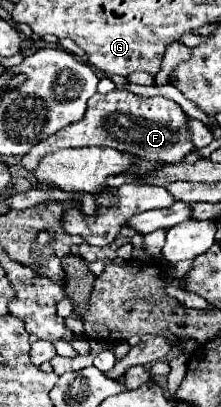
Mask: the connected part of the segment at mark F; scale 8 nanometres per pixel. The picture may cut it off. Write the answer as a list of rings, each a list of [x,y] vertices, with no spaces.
[[[114,89],[106,95],[96,93],[92,99],[88,99],[84,119],[66,125],[54,137],[48,137],[42,143],[34,145],[30,153],[18,161],[18,165],[32,171],[36,169],[36,163],[40,163],[40,157],[44,157],[46,153],[54,153],[66,147],[88,147],[88,145],[114,147],[146,161],[164,161],[164,163],[178,163],[186,153],[192,151],[192,143],[188,141],[188,131],[186,131],[186,115],[178,103],[166,97],[140,97],[130,91]]]

